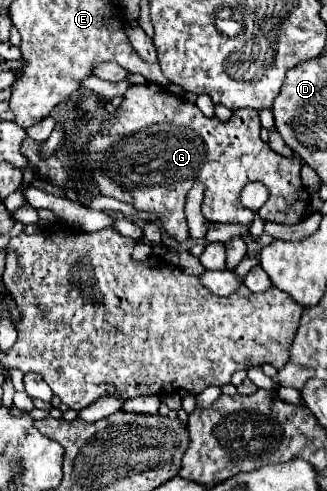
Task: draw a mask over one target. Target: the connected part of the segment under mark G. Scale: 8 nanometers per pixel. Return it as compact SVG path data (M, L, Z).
M147 82L143 86L131 86L125 92L117 114L109 114L109 118L103 120L101 130L95 132L83 148L81 158L73 158L69 142L57 148L49 158L43 158L39 152L43 142L31 140L29 136L23 140L23 156L29 160L29 168L35 170L41 182L77 190L73 176L79 176L81 180L91 182L103 196L157 214L167 234L177 242L183 242L189 238L183 212L187 190L197 182L205 184L201 212L209 222L249 226L255 214L239 204L239 192L251 180L259 180L269 188L269 200L257 212L261 220L297 224L307 218L309 198L301 182L303 160L299 156L287 158L277 154L261 140L259 132L261 122L257 110L239 108L233 110L227 122L221 122L217 116L207 118L197 104L187 98Z

